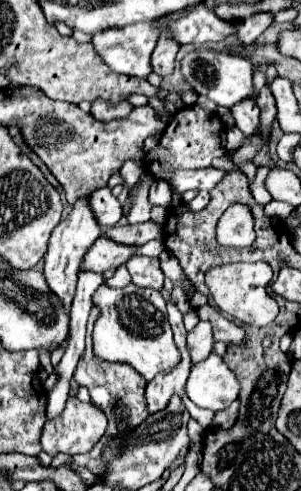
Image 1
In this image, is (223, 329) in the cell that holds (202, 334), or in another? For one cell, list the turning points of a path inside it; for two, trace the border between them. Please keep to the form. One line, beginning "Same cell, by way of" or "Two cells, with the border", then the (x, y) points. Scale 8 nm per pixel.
Two cells, with the border (199, 321), (208, 321), (211, 324), (211, 329), (215, 341)

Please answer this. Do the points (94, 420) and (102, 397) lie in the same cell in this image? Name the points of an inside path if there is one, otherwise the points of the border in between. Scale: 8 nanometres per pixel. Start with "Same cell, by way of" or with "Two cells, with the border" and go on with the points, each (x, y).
Two cells, with the border (91, 403), (94, 406), (97, 406), (100, 410), (102, 410), (102, 412), (104, 412), (104, 414), (107, 416), (106, 432)

